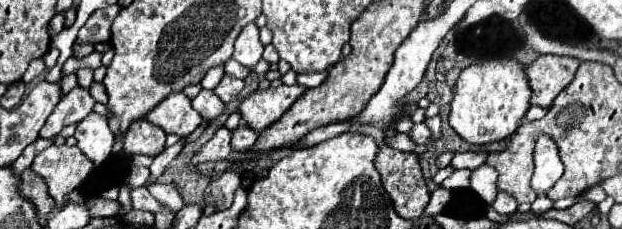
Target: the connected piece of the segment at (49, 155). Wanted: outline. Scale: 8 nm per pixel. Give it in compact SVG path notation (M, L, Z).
M50 145L32 163L32 171L48 185L48 193L56 203L54 211L66 205L64 197L86 181L92 167L92 161L78 147L68 145Z

